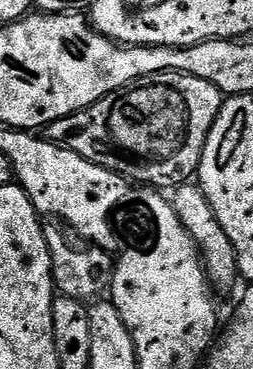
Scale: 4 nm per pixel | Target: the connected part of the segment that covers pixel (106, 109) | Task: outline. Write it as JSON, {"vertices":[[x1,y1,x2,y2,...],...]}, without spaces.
{"vertices":[[161,72,160,74,144,76,141,80,133,84,129,84,127,88,121,88,112,94,108,94,103,100,96,101,92,106,81,108,80,111,73,112,70,116,65,116,56,122,46,125,44,129,44,136,51,144,58,144,62,148,72,150,76,154,80,154,80,158,84,158,96,166,104,166,116,174,125,176,127,181,134,183,135,180,136,183,146,184,142,186,149,186,154,190,173,190,177,188,178,185,195,179,198,164,202,161,202,155,204,154,204,146,208,142,208,134,212,130,212,126,220,114,223,103,224,93,222,93,216,86,212,86,212,82,204,82,204,78,192,78,188,74,180,74,179,72]]}

